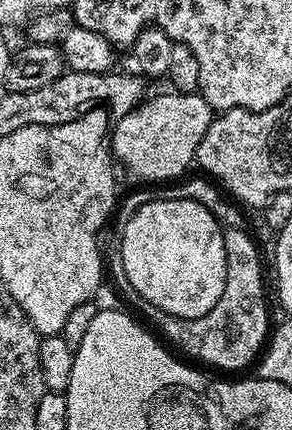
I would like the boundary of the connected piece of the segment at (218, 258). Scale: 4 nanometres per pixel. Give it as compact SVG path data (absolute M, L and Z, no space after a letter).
M188 198L146 203L120 233L124 275L146 305L187 321L208 315L220 303L226 282L226 234L207 207Z

